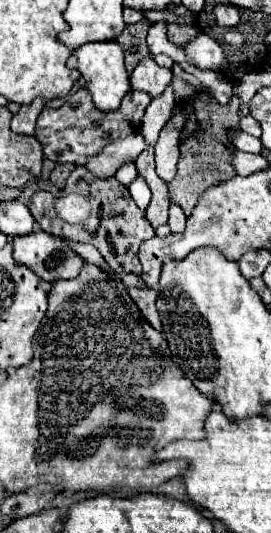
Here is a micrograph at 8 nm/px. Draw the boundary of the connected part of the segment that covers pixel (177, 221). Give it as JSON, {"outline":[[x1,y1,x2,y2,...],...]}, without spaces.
{"outline":[[171,203,167,224,171,233,183,233,186,227,186,216,177,205]]}

